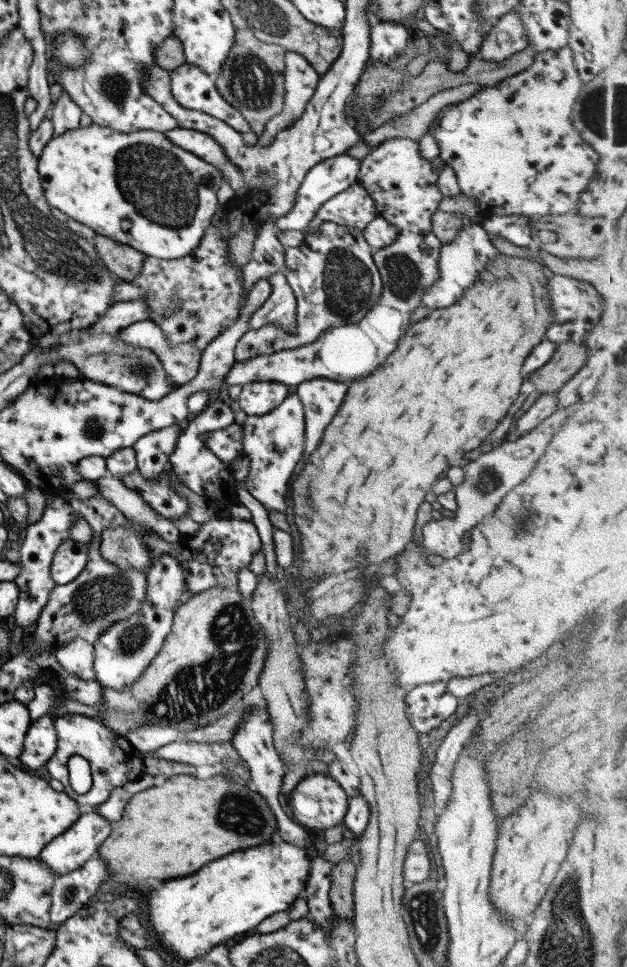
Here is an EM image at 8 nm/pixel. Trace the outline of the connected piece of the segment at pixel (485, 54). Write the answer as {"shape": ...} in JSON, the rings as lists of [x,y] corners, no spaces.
{"shape":[[[512,10],[489,28],[476,54],[482,60],[495,62],[509,58],[528,44],[524,30],[519,14]]]}

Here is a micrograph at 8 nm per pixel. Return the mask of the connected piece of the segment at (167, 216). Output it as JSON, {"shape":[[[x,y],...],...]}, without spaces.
{"shape":[[[91,123],[87,127],[77,127],[68,130],[59,136],[52,136],[50,141],[42,148],[39,159],[36,160],[36,171],[43,190],[43,196],[46,203],[53,208],[57,208],[63,214],[80,222],[83,226],[91,228],[93,232],[99,236],[108,236],[115,242],[126,244],[133,250],[142,252],[145,257],[157,257],[163,260],[171,260],[181,258],[197,248],[198,242],[201,240],[205,229],[212,222],[212,219],[220,210],[216,197],[217,189],[222,184],[220,172],[211,164],[203,162],[201,158],[190,154],[187,150],[183,150],[169,142],[165,132],[157,132],[156,130],[138,130],[137,132],[117,132],[105,126],[97,126]]]}

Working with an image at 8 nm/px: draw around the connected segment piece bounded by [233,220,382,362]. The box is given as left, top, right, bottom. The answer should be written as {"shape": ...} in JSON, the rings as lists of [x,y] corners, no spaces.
{"shape":[[[326,220],[318,230],[305,230],[303,234],[301,244],[285,248],[282,270],[296,300],[296,331],[290,334],[278,324],[246,330],[234,346],[233,355],[237,362],[309,344],[325,329],[360,321],[379,300],[381,279],[372,261],[373,250],[365,242],[361,230]]]}

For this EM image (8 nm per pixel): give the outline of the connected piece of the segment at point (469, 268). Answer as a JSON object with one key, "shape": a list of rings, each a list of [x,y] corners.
{"shape":[[[466,222],[457,231],[456,237],[451,242],[440,243],[438,258],[438,277],[429,286],[425,294],[420,296],[422,305],[427,310],[443,309],[451,306],[469,285],[484,272],[487,261],[499,255],[495,247],[489,242],[489,236],[480,224]]]}

